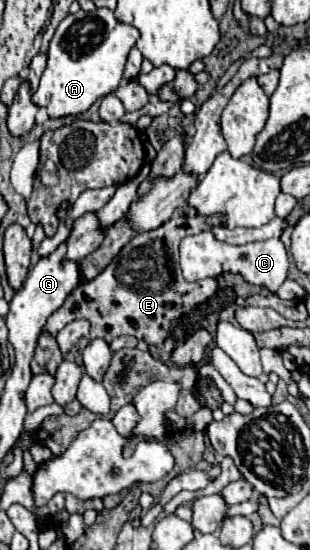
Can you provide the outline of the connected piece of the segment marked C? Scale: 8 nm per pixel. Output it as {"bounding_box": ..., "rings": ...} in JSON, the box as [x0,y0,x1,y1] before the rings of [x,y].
{"bounding_box":[180,233,288,293],"rings":[[[210,233],[186,237],[180,243],[180,263],[182,263],[182,273],[188,281],[198,281],[206,277],[218,277],[226,271],[240,273],[248,283],[262,285],[270,289],[272,293],[284,283],[288,277],[288,253],[282,245],[280,239],[268,239],[260,243],[246,243],[246,245],[228,245]]]}

